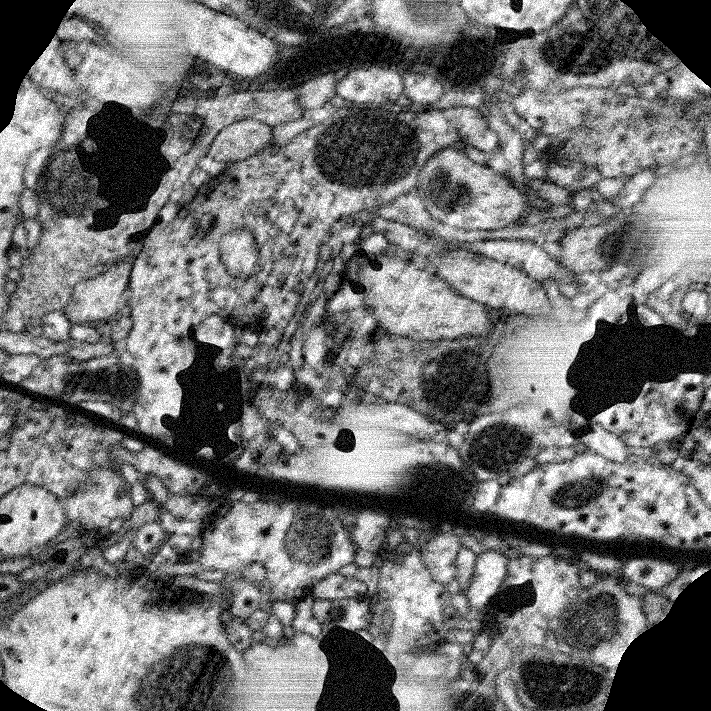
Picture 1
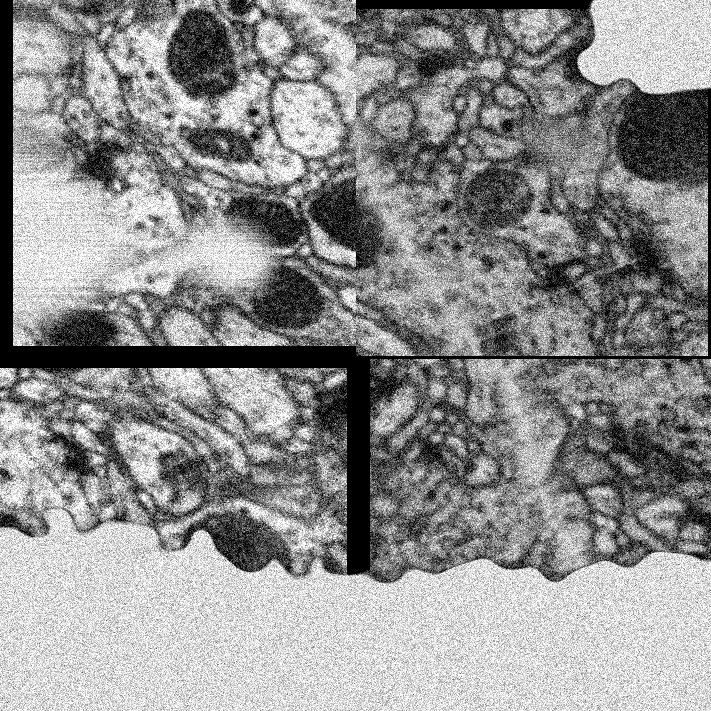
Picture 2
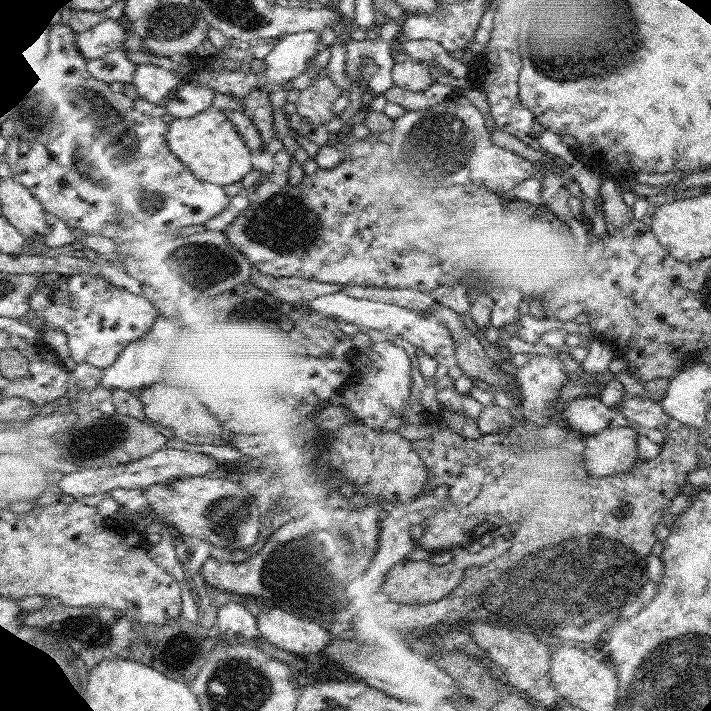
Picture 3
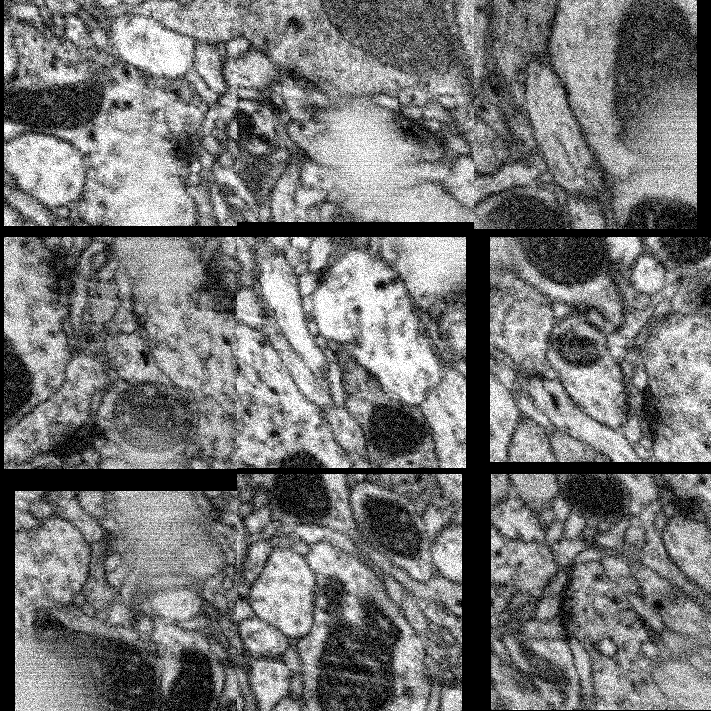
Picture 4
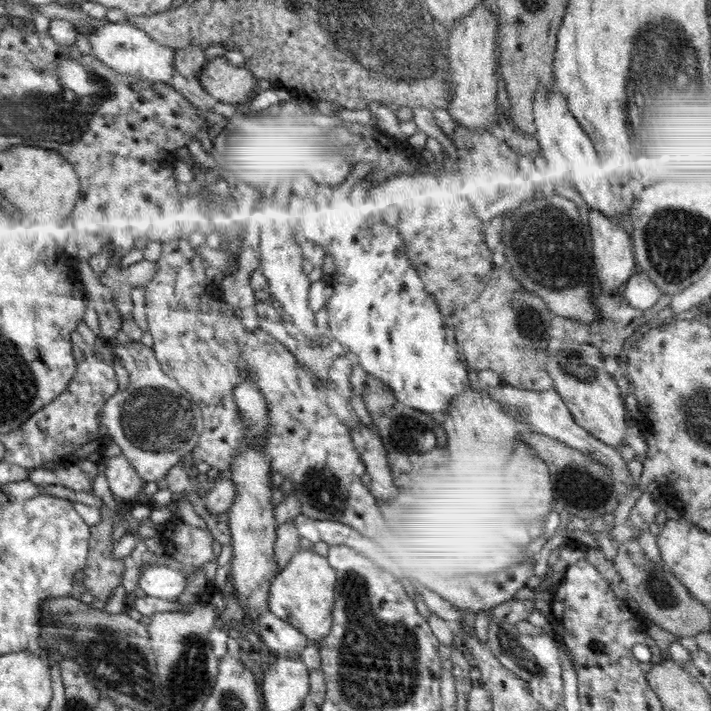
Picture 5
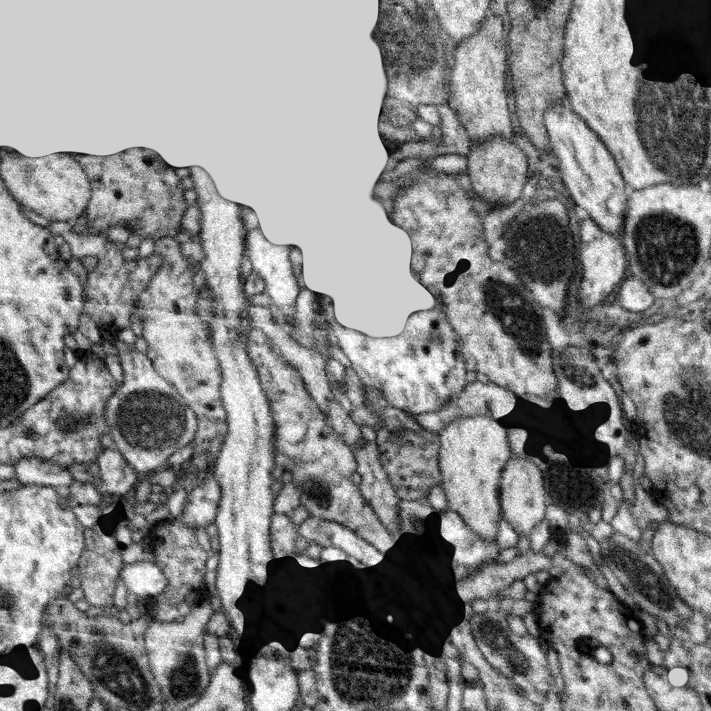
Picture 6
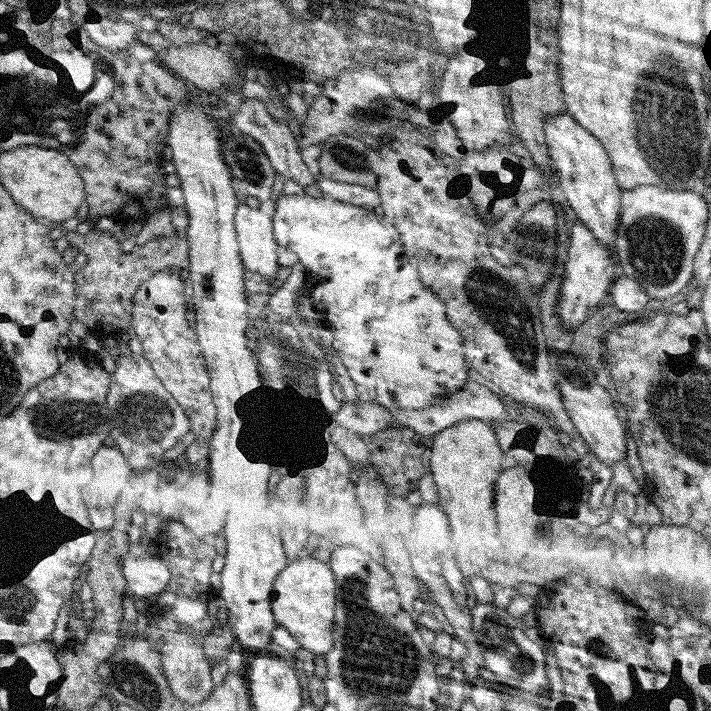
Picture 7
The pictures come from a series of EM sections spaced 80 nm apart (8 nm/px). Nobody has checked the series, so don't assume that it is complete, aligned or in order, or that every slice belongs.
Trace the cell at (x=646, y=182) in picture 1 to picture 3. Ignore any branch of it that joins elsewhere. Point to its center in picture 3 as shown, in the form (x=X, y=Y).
(x=167, y=462)

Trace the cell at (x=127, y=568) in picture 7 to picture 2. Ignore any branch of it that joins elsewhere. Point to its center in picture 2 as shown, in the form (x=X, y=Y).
(x=366, y=72)

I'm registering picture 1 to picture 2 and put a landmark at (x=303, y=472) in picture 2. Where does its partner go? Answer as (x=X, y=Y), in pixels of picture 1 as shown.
(x=347, y=257)

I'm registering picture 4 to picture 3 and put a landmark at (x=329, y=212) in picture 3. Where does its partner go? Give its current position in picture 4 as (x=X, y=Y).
(x=260, y=453)

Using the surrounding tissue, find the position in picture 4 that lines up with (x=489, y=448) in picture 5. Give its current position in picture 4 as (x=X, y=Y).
(x=497, y=436)

